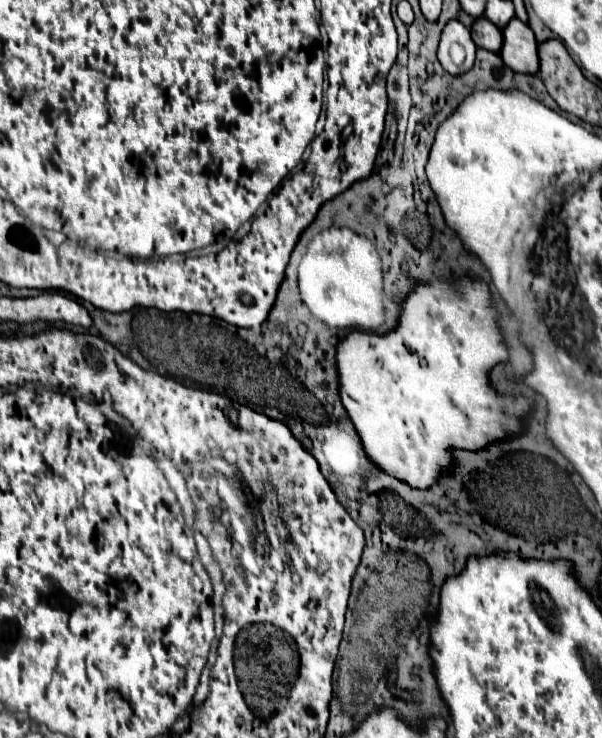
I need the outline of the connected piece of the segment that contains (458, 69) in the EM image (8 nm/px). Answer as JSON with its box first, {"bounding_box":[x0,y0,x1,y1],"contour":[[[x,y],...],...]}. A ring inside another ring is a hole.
{"bounding_box":[438,20,476,74],"contour":[[[450,20],[442,30],[442,40],[438,48],[438,60],[450,74],[464,74],[472,68],[476,54],[476,44],[470,36],[470,30],[458,22]]]}

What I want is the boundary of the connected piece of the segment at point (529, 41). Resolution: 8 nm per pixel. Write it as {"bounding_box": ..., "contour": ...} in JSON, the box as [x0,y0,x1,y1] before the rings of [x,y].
{"bounding_box":[500,18,538,74],"contour":[[[512,18],[502,30],[504,44],[500,56],[508,68],[522,74],[538,74],[538,44],[528,24]]]}

